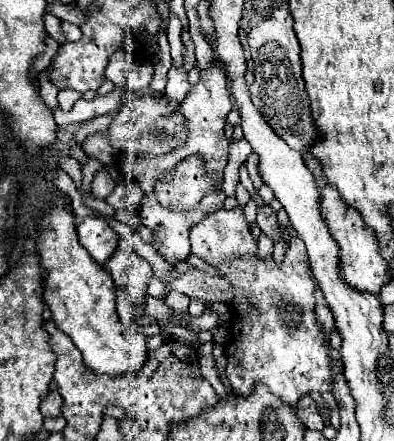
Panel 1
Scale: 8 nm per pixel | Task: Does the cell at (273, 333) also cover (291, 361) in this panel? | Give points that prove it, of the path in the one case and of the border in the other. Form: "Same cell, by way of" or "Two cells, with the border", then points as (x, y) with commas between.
Same cell, by way of (278, 348)

